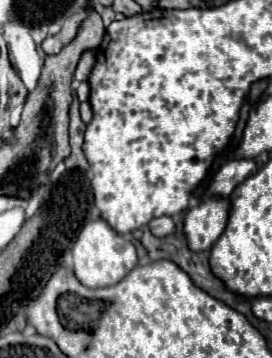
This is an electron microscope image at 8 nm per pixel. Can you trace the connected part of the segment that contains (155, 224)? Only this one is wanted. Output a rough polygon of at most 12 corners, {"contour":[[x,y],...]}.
{"contour":[[156,217],[148,227],[156,237],[176,231],[172,217]]}

